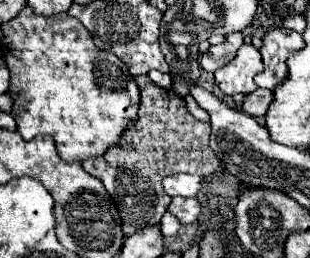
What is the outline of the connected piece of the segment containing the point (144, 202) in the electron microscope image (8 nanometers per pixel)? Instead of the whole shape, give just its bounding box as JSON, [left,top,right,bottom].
[82,75,220,237]

